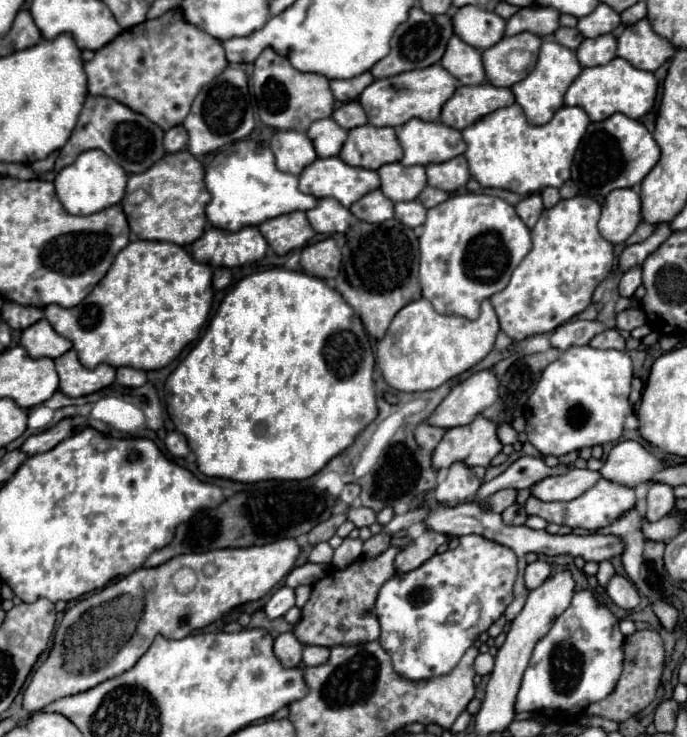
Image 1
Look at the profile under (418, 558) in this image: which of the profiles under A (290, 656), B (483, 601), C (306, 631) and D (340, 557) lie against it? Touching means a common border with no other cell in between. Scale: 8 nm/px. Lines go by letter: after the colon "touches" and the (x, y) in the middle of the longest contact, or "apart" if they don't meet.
A: apart
B: touches (421, 564)
C: touches (394, 559)
D: apart

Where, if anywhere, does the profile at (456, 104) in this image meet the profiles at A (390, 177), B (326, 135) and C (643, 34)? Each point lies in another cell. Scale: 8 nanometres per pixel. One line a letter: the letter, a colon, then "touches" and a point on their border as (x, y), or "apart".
A: apart
B: apart
C: apart

